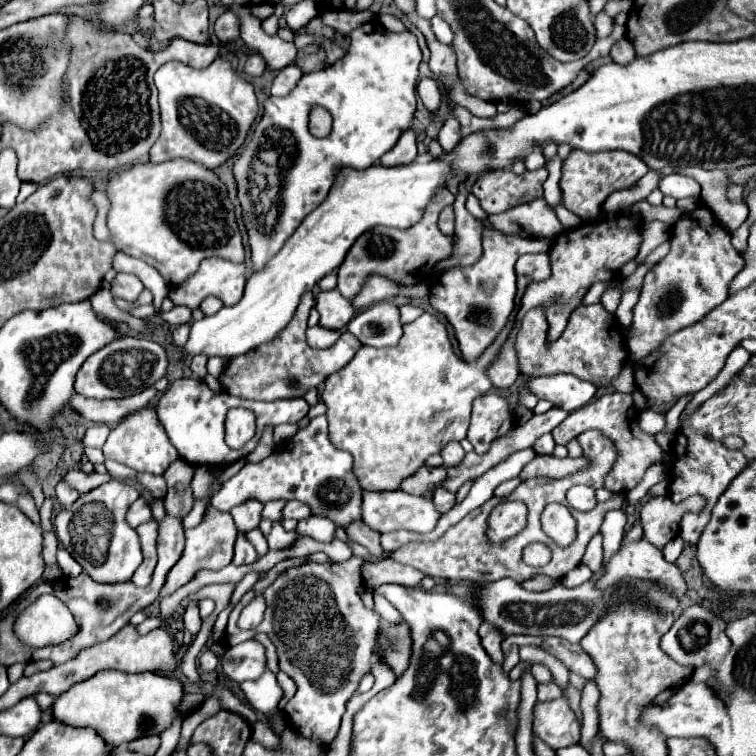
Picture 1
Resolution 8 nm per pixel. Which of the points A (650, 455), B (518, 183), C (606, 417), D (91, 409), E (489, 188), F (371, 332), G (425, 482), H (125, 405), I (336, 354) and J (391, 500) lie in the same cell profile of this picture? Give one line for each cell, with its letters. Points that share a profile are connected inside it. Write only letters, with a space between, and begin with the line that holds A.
A C
B E
D H
F
G
I
J

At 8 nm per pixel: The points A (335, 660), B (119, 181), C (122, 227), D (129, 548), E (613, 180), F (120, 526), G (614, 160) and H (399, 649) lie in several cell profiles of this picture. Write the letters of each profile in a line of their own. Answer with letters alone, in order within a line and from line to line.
A
B C
D F
E G
H

